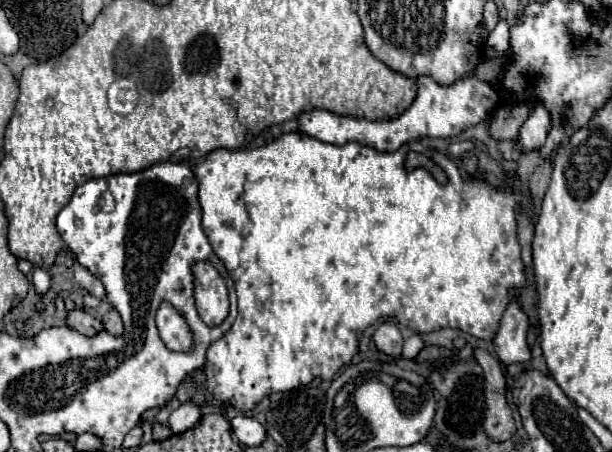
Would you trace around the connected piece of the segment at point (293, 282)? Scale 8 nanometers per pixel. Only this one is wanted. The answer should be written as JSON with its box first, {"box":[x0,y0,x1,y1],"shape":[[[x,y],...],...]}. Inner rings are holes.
{"box":[195,131,529,411],"shape":[[[301,131],[285,133],[273,143],[265,147],[257,147],[251,151],[229,151],[229,149],[217,149],[207,155],[205,161],[195,165],[195,177],[199,177],[199,201],[203,205],[203,231],[215,249],[217,257],[225,263],[229,275],[235,281],[237,299],[239,299],[239,315],[233,323],[233,327],[207,349],[207,363],[205,363],[205,375],[209,391],[215,395],[215,399],[223,403],[231,403],[239,411],[253,409],[263,397],[277,393],[277,391],[291,391],[301,385],[311,383],[315,377],[333,379],[341,367],[349,365],[353,355],[357,353],[359,337],[361,333],[379,317],[393,317],[401,325],[407,325],[409,329],[417,333],[429,333],[435,329],[451,327],[461,329],[477,339],[491,341],[499,329],[499,321],[511,301],[509,291],[527,287],[527,277],[523,275],[525,267],[521,261],[521,249],[517,243],[517,213],[519,209],[529,207],[529,197],[523,191],[503,191],[491,187],[491,183],[485,179],[471,179],[465,181],[459,167],[439,153],[437,149],[429,149],[419,141],[407,143],[399,147],[393,153],[379,153],[377,149],[369,145],[361,145],[357,141],[349,141],[341,147],[329,145],[323,141],[317,141]],[[411,151],[419,151],[429,155],[435,163],[439,163],[445,173],[449,173],[449,181],[445,185],[439,185],[429,171],[425,169],[405,169],[405,157]],[[265,285],[265,303],[257,297],[257,291]]]}

